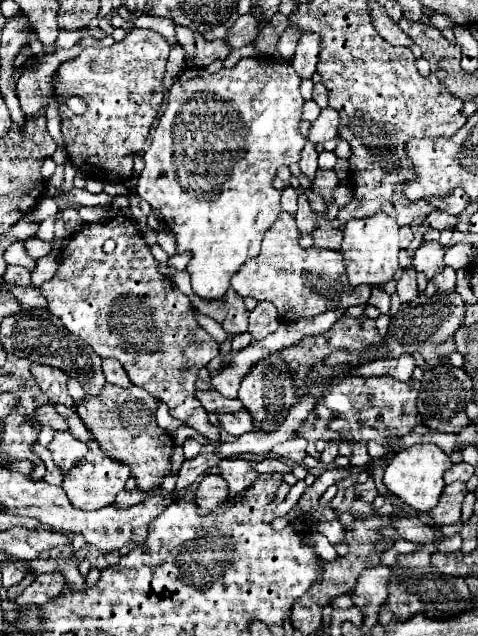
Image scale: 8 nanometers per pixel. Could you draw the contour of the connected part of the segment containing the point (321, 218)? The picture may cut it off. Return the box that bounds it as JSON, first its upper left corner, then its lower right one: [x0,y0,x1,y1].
[310,212,342,250]

